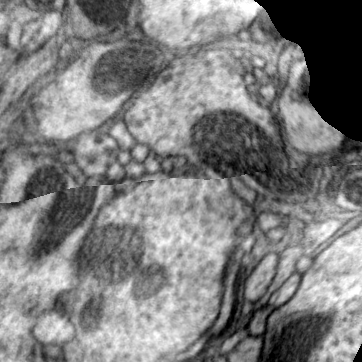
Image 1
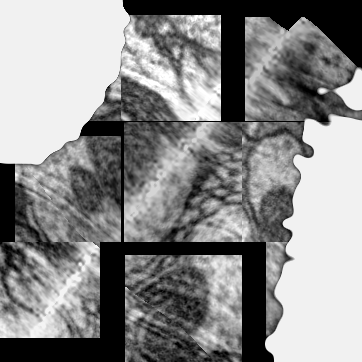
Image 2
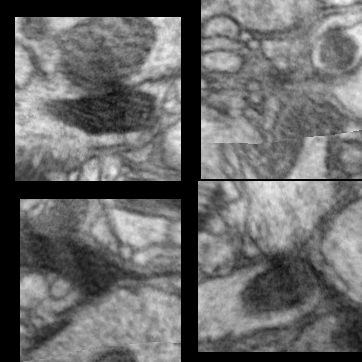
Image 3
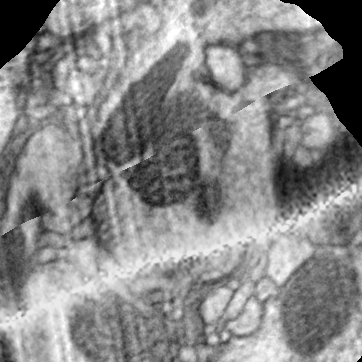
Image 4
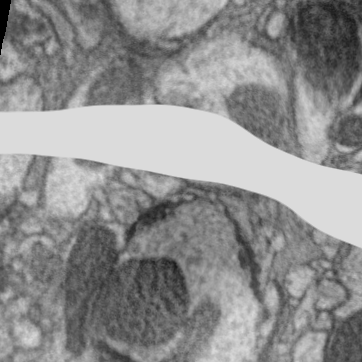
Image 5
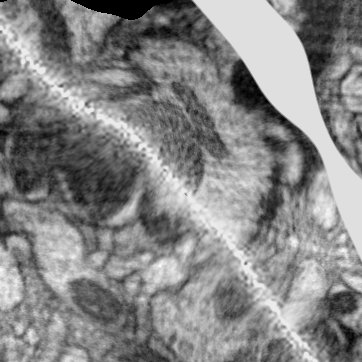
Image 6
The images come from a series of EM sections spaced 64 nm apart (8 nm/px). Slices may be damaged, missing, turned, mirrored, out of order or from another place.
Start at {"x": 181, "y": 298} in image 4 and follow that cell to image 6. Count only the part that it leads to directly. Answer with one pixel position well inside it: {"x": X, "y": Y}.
{"x": 277, "y": 265}

